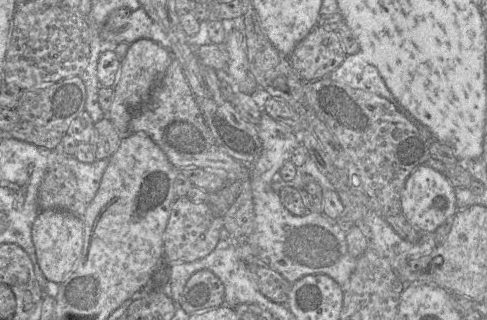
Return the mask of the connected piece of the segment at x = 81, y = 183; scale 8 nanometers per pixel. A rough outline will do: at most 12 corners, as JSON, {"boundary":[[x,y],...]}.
{"boundary":[[67,157],[86,204],[95,197],[109,159]]}

